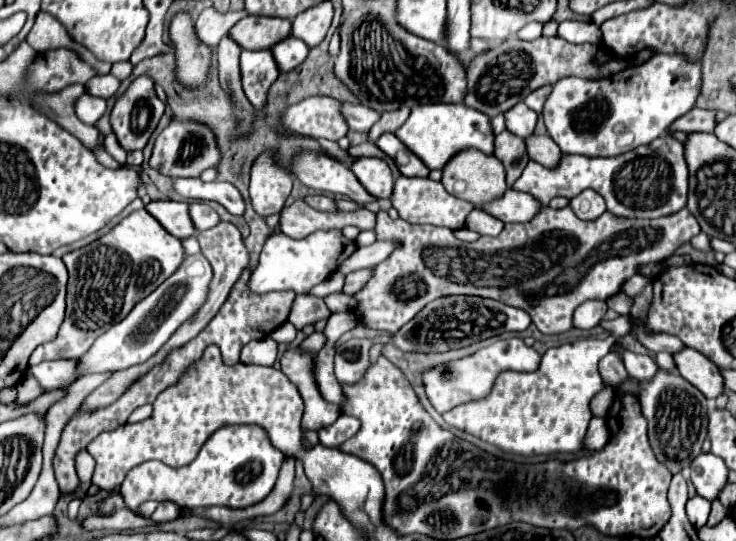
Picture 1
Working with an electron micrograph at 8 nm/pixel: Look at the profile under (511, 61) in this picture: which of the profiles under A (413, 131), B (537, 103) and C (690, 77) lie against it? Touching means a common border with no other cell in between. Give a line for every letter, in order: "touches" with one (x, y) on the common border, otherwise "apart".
A: touches (477, 110)
B: touches (535, 89)
C: touches (590, 78)

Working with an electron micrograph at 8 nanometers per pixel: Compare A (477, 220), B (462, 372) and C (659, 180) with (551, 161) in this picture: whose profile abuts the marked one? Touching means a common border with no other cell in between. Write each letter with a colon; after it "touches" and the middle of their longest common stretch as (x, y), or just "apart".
A: apart
B: apart
C: touches (545, 166)

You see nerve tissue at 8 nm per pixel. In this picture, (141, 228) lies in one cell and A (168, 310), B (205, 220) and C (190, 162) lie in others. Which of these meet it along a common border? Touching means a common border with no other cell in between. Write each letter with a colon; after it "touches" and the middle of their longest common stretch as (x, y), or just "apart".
A: touches (132, 308)
B: apart
C: apart

